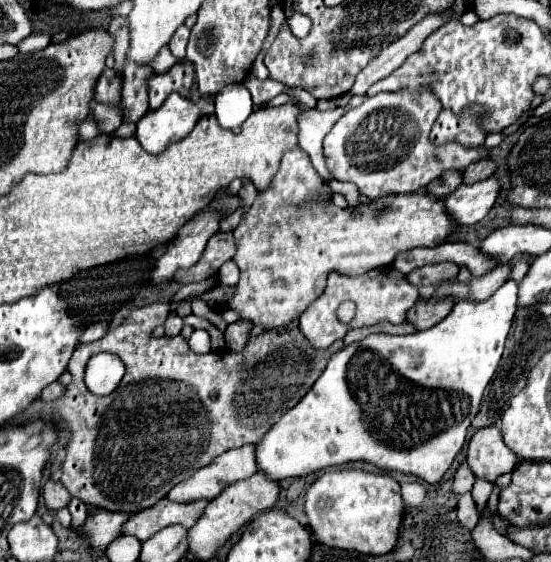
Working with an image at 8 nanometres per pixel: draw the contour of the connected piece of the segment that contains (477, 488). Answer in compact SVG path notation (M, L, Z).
M476 479L474 487L472 487L472 497L474 497L474 501L476 501L478 511L484 509L484 505L486 505L490 493L492 493L492 483L486 481L486 479Z

